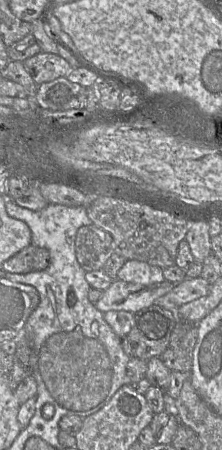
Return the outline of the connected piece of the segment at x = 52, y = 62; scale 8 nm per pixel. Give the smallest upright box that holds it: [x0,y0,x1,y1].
[23,52,72,85]

